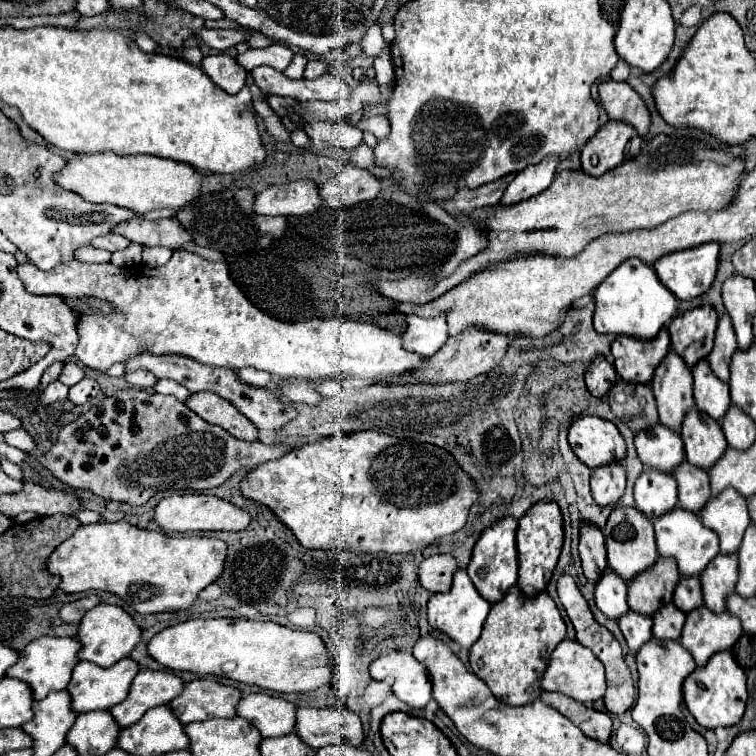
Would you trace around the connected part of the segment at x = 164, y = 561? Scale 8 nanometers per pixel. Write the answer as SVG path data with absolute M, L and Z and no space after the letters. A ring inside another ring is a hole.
M119 521L119 523L95 523L95 525L81 525L77 529L77 533L71 535L71 539L65 539L53 553L51 557L47 557L47 569L51 569L53 575L59 575L61 577L61 591L65 593L81 593L81 591L109 591L109 593L115 593L117 597L121 597L123 601L127 601L135 611L139 613L161 613L161 611L179 611L179 609L187 609L199 595L201 589L205 589L209 583L213 583L221 569L223 569L223 561L227 557L227 545L219 539L211 539L211 537L169 537L165 533L159 533L159 531L147 531L147 529L139 529L139 527L133 527L129 525L127 521Z

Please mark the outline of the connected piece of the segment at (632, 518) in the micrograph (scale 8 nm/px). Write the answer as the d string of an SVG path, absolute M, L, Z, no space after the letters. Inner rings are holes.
M615 507L607 519L603 535L605 535L605 545L607 545L607 563L625 581L631 581L637 573L649 569L657 561L653 523L651 519L643 517L643 513L639 513L639 509L635 507Z

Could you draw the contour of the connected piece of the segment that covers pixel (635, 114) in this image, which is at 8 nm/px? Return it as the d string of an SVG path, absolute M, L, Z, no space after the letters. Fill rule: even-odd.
M601 81L599 83L599 97L601 103L609 115L609 119L627 121L637 129L637 133L643 137L649 131L651 117L643 103L643 99L629 87L625 81Z

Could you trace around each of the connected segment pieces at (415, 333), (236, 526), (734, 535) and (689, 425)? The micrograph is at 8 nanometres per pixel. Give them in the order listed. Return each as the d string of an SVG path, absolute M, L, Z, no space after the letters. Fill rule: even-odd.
M417 315L407 317L407 329L401 335L403 347L421 357L431 357L447 341L447 321L443 315L423 319Z
M191 493L191 495L171 495L161 499L153 509L153 521L167 533L185 533L185 531L243 531L251 515L219 497Z
M725 489L725 493L719 493L719 497L709 497L699 517L703 525L711 527L719 535L721 553L735 553L747 525L751 523L747 501L745 497L739 497L735 489Z
M695 407L687 411L687 417L681 425L681 439L685 443L687 461L699 467L711 467L727 449L727 439L719 421L703 417Z

